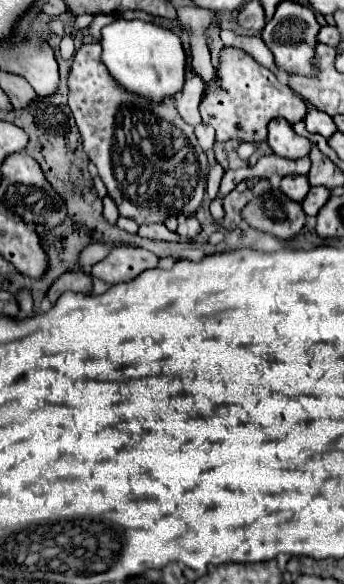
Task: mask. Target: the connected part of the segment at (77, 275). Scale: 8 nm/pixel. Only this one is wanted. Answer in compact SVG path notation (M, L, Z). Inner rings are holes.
M70 270L70 272L64 272L48 290L48 296L52 302L56 302L62 292L66 290L72 290L72 292L84 292L84 294L90 294L92 292L92 276L86 274L84 270Z

